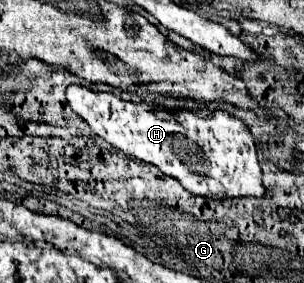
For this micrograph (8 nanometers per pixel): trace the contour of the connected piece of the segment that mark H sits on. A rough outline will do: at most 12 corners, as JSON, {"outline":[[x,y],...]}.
{"outline":[[67,87],[99,137],[191,195],[263,197],[251,131]]}

